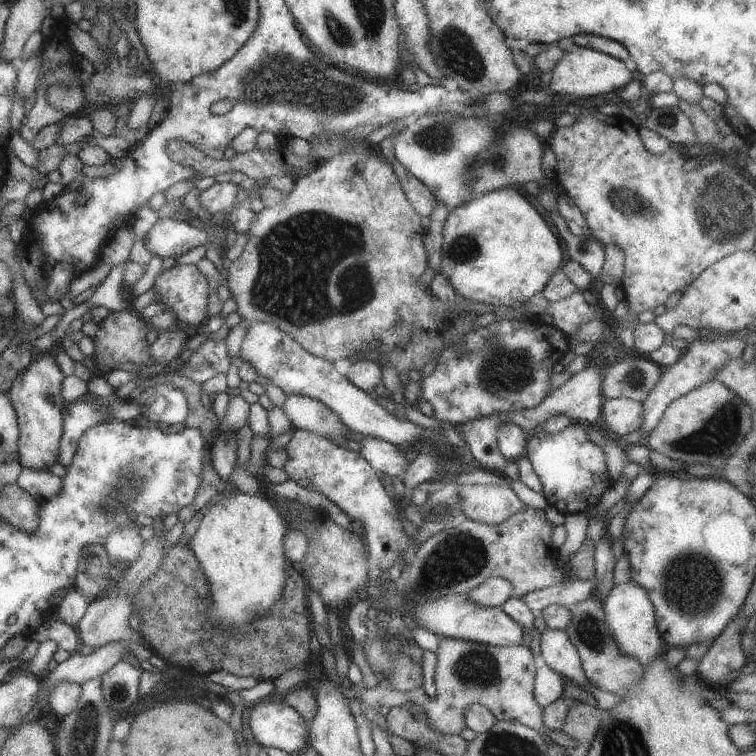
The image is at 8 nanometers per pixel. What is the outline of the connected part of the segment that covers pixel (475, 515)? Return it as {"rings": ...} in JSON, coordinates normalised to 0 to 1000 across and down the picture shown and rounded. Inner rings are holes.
{"rings":[[[669,638],[661,640],[608,642],[606,659],[611,667],[611,687],[640,693],[661,693],[696,668]]]}

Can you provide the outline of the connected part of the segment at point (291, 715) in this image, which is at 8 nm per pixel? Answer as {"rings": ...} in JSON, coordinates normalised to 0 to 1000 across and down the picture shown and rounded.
{"rings":[[[344,929],[329,935],[329,960],[344,987],[389,999],[409,984],[407,958],[399,944],[374,929]]]}

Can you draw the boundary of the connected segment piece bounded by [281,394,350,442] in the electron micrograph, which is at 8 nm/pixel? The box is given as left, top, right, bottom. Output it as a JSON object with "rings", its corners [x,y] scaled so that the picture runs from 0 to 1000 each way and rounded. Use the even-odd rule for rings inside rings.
{"rings":[[[385,521],[372,540],[390,567],[406,569],[439,585],[460,581],[463,569],[455,563],[455,558],[450,558],[439,542],[415,526]]]}

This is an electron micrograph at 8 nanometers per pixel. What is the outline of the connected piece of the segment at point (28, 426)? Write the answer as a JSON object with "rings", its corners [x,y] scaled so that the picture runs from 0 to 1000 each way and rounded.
{"rings":[[[62,466],[48,470],[26,492],[26,497],[16,505],[9,522],[21,544],[26,574],[24,579],[22,608],[29,619],[37,622],[63,623],[63,616],[77,611],[79,598],[79,577],[86,567],[85,546],[87,532],[82,526],[81,513],[87,495],[77,487],[71,471]]]}

